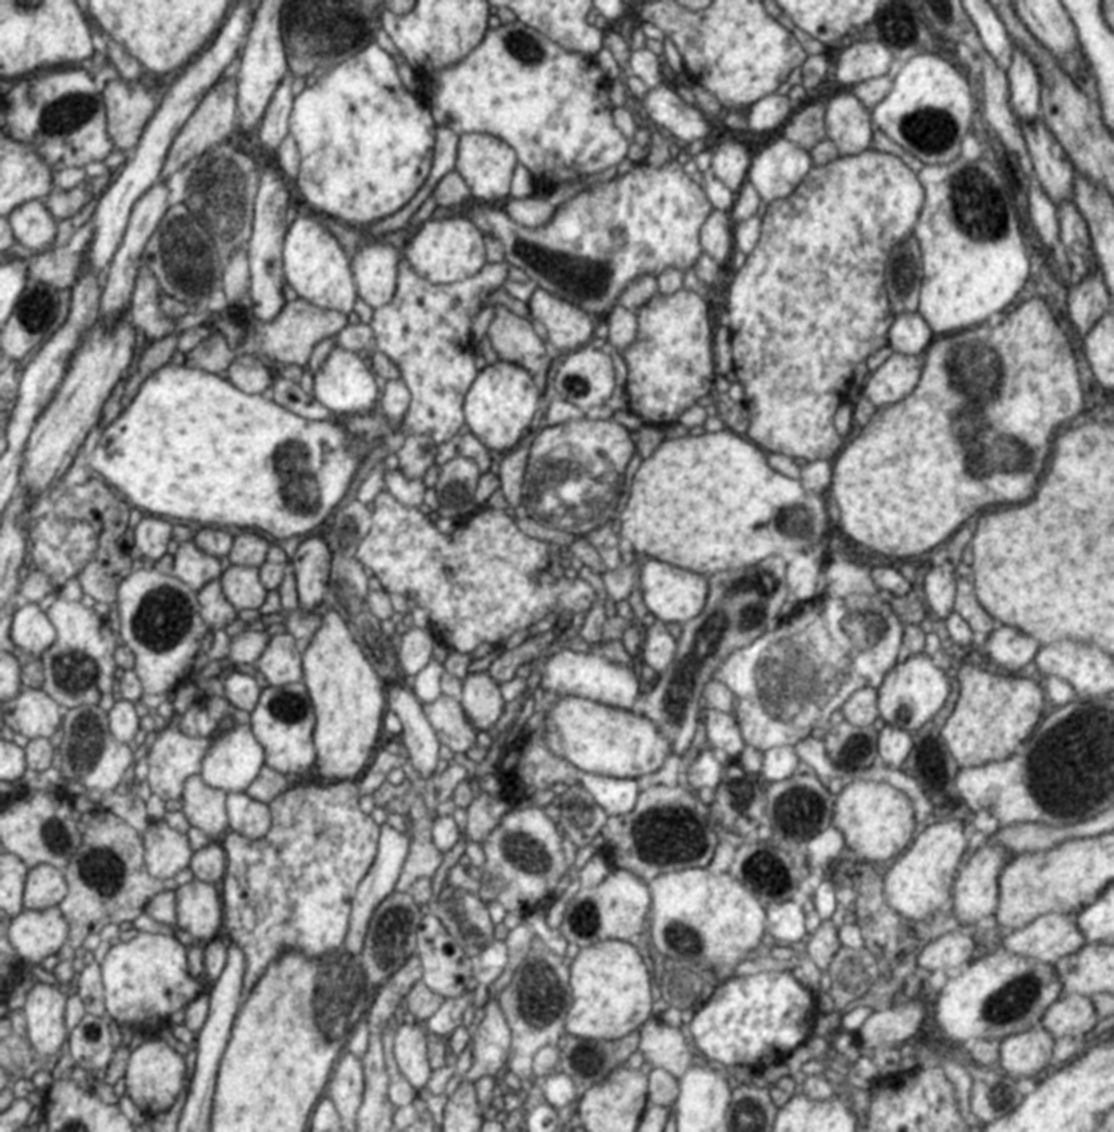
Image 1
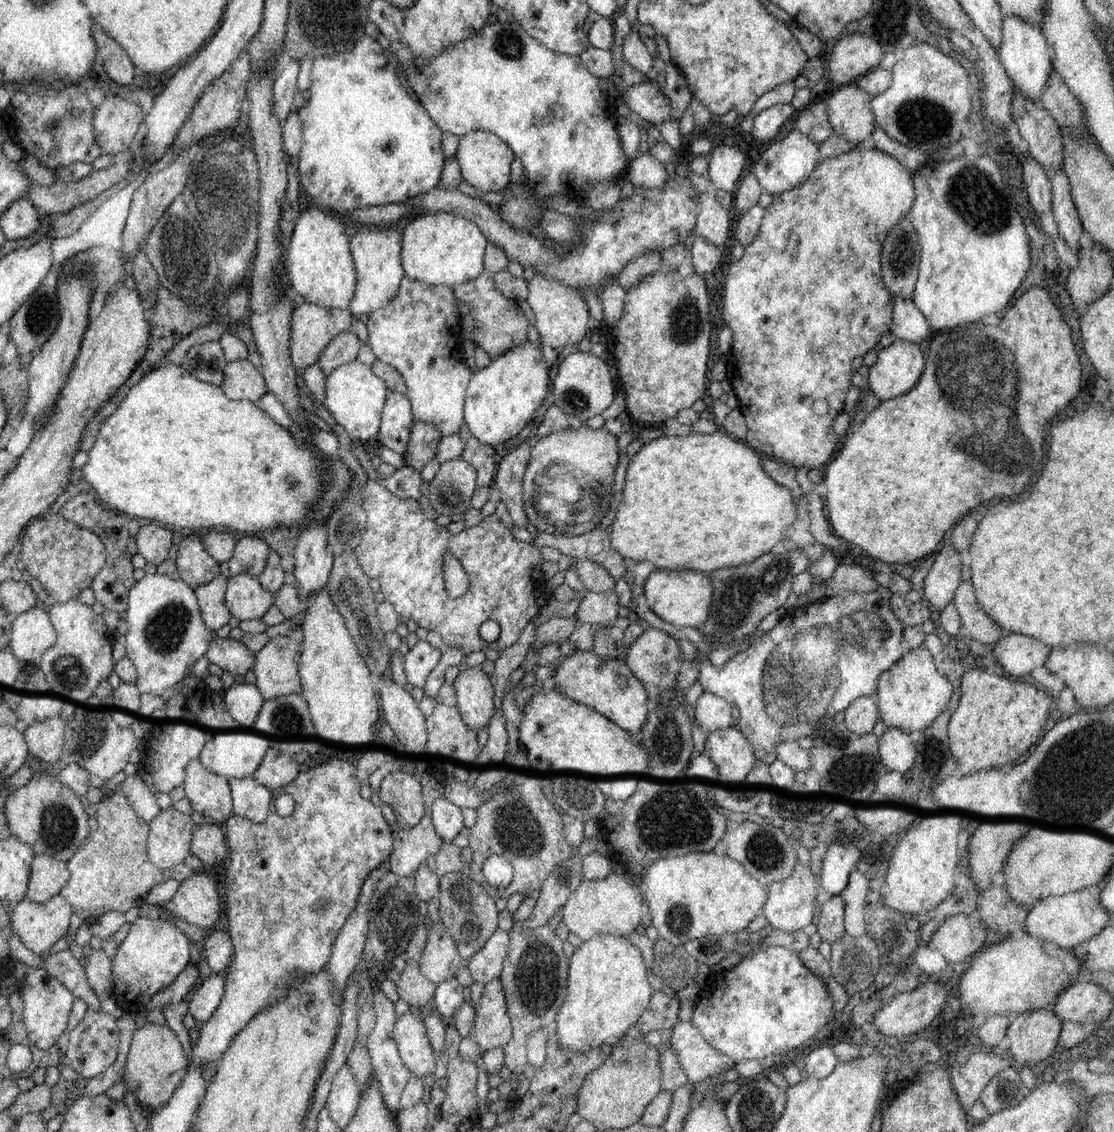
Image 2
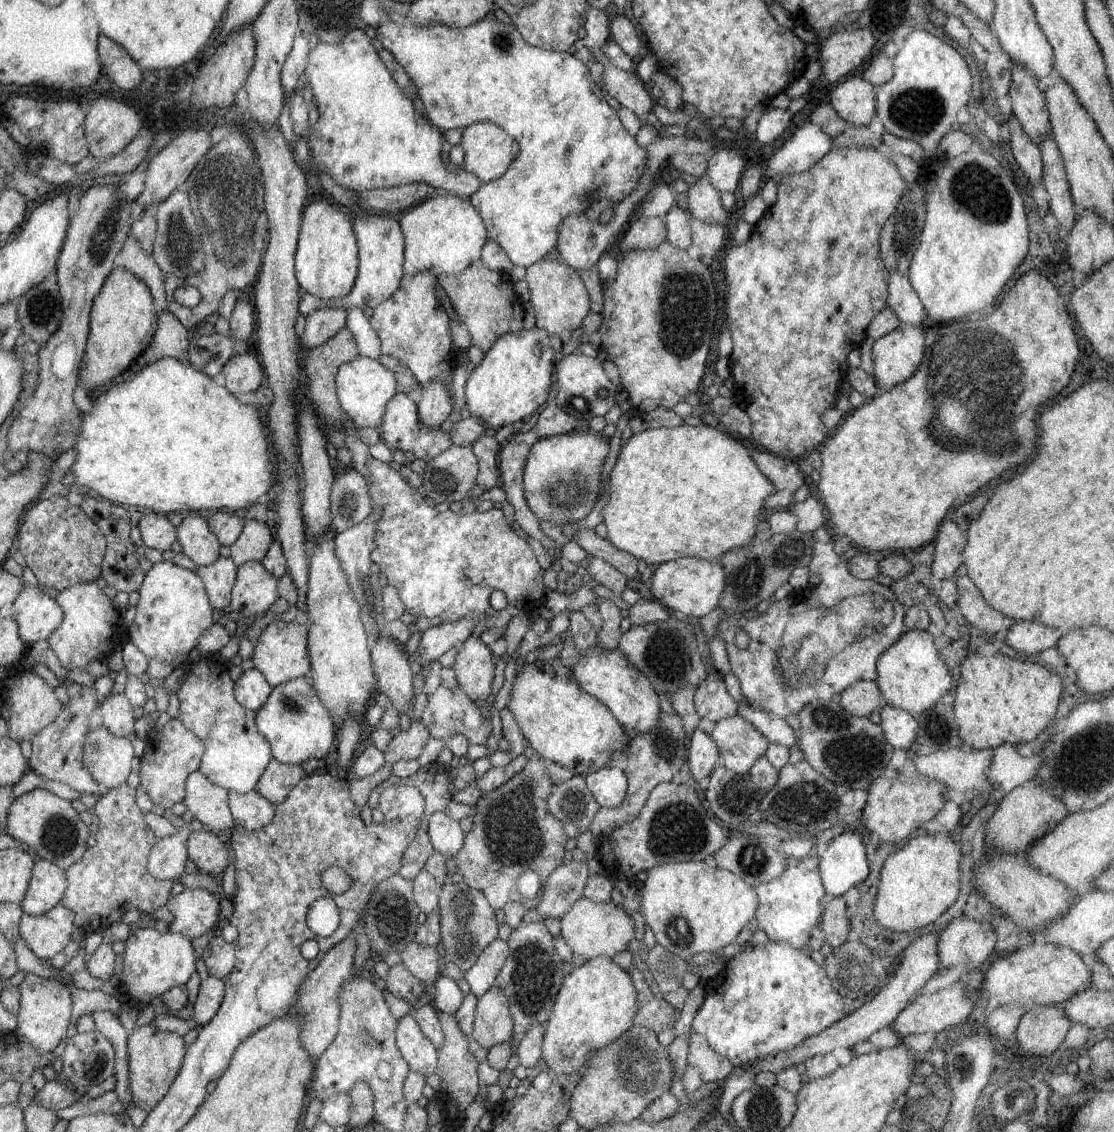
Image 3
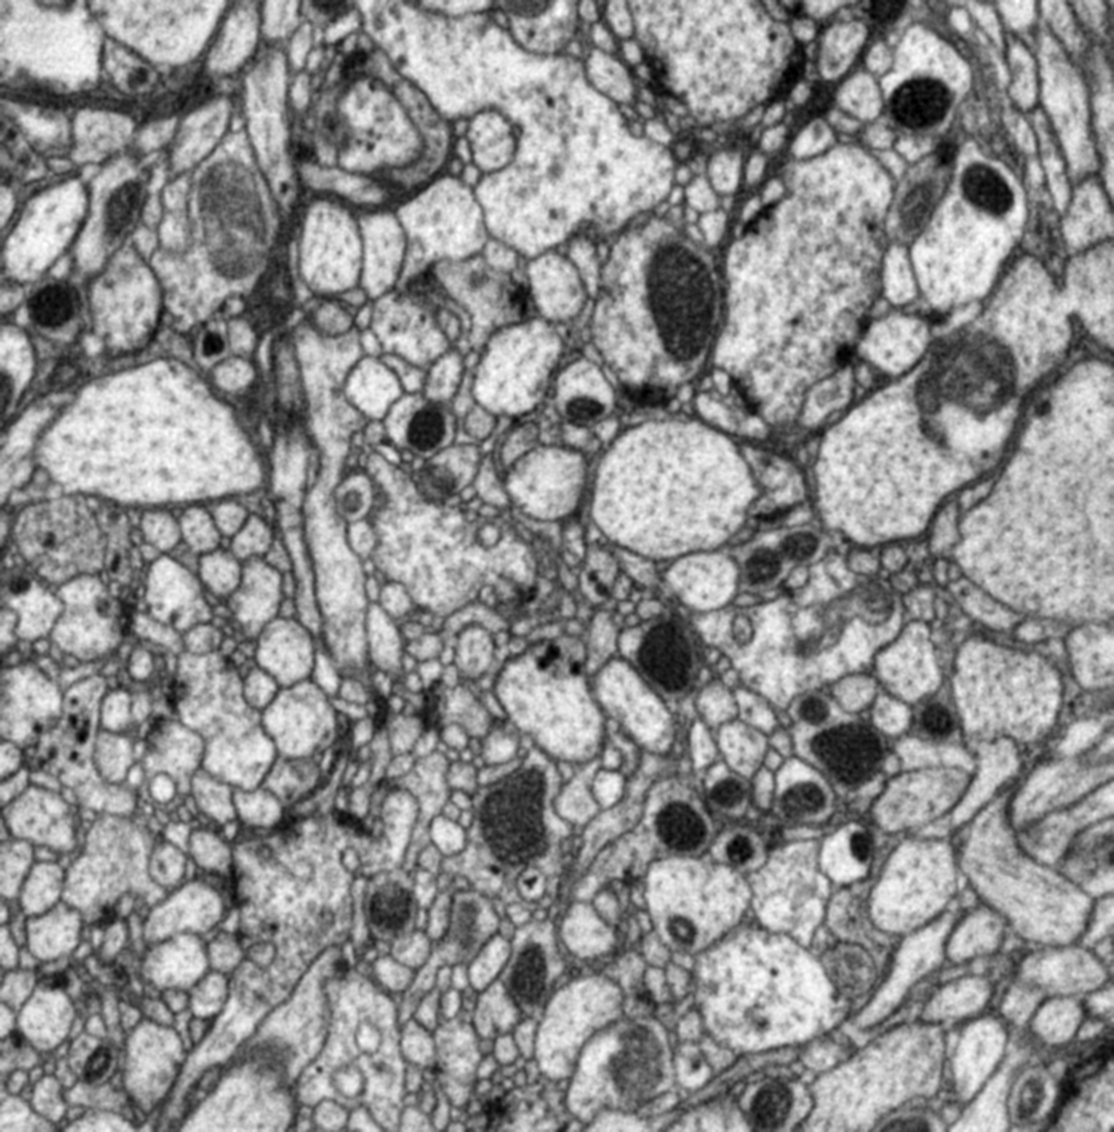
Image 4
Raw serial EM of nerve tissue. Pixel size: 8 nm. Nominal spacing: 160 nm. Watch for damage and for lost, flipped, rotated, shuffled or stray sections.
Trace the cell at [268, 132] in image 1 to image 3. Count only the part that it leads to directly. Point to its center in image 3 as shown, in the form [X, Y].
[296, 65]

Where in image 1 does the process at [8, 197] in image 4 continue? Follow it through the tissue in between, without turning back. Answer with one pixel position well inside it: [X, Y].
[32, 226]

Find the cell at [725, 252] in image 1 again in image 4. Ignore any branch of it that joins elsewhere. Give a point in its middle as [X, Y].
[699, 194]

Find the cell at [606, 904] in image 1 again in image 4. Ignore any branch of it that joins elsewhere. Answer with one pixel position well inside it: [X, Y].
[582, 929]

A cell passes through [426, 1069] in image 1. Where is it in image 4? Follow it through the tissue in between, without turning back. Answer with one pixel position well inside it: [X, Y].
[418, 1046]

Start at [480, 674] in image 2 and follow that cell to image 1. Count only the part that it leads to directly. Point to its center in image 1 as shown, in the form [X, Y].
[482, 701]

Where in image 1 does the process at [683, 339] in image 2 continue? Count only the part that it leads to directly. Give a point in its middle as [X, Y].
[671, 366]

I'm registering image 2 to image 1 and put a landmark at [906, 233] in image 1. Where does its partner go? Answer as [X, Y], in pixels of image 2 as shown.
[906, 235]

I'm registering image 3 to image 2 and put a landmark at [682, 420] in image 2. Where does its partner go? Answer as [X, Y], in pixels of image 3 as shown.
[682, 417]

